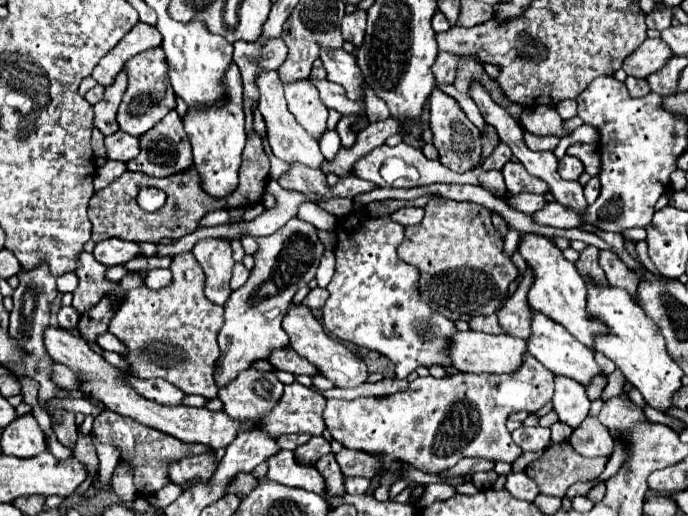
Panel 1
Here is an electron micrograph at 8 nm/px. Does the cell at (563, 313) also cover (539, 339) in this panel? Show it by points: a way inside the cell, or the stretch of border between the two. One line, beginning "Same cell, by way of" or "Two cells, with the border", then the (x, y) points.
Two cells, with the border (530, 306), (533, 306), (540, 313), (547, 314), (550, 319), (557, 321), (568, 329), (578, 341), (593, 348)

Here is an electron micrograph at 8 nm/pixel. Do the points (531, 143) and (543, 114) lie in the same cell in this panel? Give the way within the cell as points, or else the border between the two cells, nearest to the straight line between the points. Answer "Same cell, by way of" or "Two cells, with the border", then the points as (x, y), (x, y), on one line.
Two cells, with the border (524, 130), (534, 132), (536, 135), (553, 135), (555, 138), (559, 138)

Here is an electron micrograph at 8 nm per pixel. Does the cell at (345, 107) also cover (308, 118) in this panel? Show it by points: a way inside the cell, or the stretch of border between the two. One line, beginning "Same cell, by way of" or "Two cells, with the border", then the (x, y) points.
Two cells, with the border (310, 78), (311, 82), (314, 83), (314, 85), (318, 88), (320, 101), (322, 101), (322, 103), (326, 105), (326, 107), (328, 107), (329, 109)

